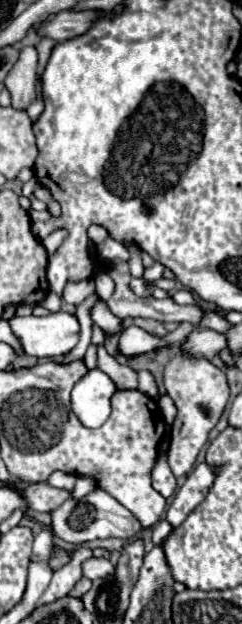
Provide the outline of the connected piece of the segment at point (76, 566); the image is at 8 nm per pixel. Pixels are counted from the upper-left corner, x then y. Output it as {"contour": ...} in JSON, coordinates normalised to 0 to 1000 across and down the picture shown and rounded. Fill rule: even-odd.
{"contour":[[[335,872],[335,875],[318,878],[302,897],[293,897],[285,904],[269,904],[260,910],[244,910],[244,913],[219,917],[219,929],[211,929],[202,942],[186,946],[186,952],[169,955],[169,962],[161,962],[153,971],[277,955],[277,952],[293,949],[293,942],[310,939],[310,933],[343,923],[343,920],[335,920],[335,901],[360,897],[376,888],[384,888],[384,881],[376,881],[368,875],[351,875],[351,872]]]}

